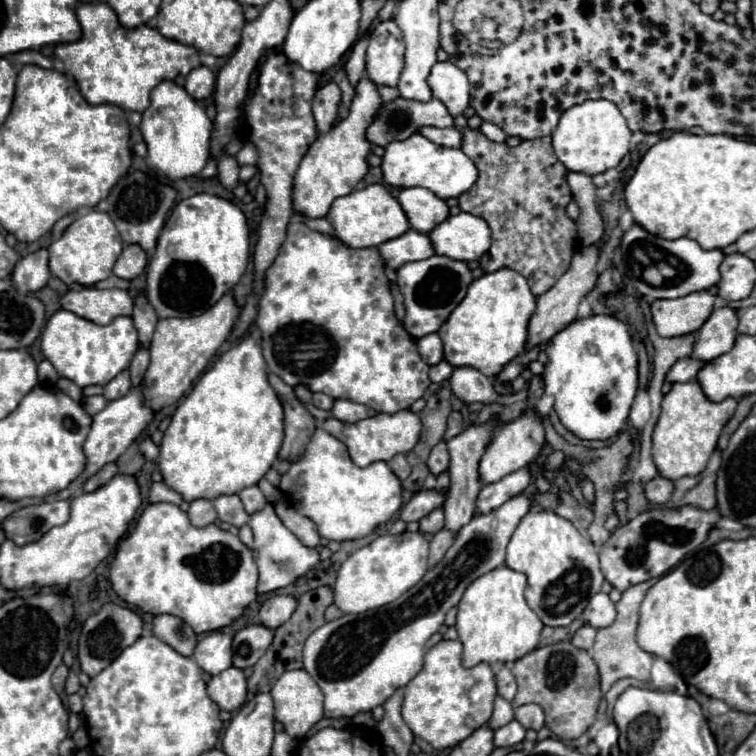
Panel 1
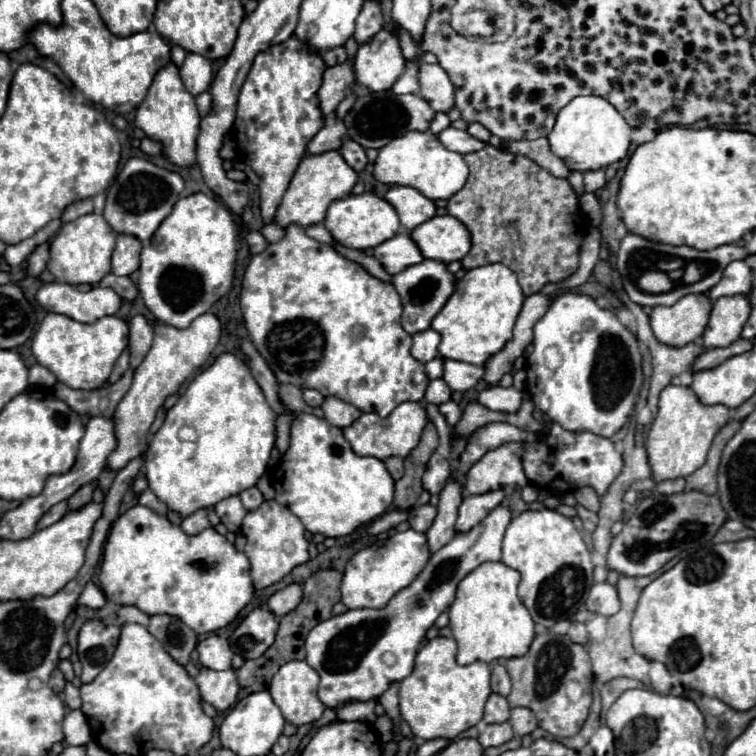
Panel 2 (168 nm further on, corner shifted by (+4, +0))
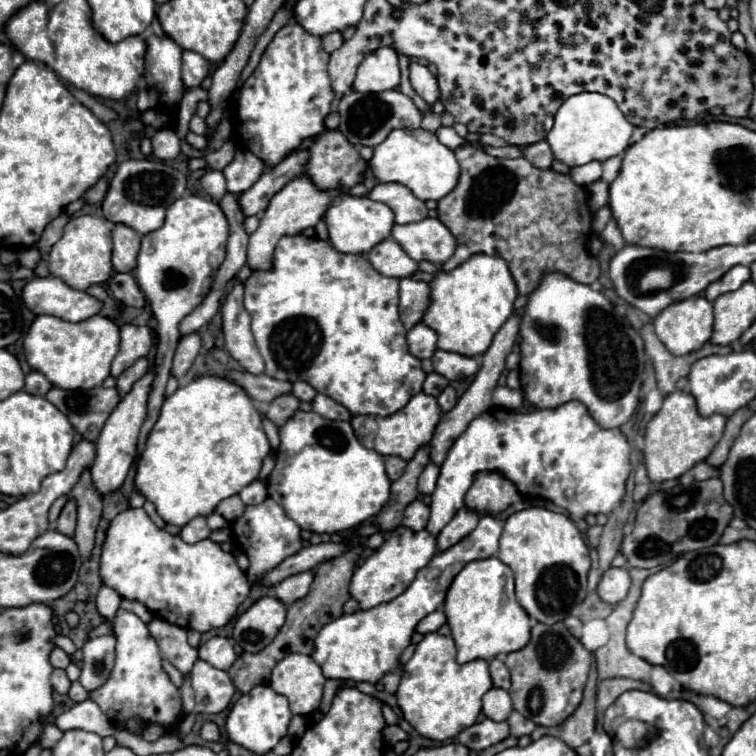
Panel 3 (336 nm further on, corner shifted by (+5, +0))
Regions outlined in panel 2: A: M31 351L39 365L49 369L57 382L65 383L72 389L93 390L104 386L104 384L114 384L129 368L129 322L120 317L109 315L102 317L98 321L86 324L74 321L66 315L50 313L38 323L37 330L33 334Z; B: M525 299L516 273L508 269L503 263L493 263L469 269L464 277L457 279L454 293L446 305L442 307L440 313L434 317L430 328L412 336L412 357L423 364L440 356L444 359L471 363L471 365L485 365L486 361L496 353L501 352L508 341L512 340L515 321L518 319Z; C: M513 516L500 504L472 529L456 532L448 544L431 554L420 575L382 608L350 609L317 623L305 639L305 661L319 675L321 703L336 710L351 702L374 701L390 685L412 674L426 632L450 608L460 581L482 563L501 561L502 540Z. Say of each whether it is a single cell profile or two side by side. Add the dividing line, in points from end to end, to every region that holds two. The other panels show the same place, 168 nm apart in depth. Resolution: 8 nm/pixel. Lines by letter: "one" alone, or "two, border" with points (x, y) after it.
A: two, border (126, 350), (113, 364), (107, 378), (107, 383)
B: two, border (430, 328), (440, 337), (437, 345), (439, 355)
C: one

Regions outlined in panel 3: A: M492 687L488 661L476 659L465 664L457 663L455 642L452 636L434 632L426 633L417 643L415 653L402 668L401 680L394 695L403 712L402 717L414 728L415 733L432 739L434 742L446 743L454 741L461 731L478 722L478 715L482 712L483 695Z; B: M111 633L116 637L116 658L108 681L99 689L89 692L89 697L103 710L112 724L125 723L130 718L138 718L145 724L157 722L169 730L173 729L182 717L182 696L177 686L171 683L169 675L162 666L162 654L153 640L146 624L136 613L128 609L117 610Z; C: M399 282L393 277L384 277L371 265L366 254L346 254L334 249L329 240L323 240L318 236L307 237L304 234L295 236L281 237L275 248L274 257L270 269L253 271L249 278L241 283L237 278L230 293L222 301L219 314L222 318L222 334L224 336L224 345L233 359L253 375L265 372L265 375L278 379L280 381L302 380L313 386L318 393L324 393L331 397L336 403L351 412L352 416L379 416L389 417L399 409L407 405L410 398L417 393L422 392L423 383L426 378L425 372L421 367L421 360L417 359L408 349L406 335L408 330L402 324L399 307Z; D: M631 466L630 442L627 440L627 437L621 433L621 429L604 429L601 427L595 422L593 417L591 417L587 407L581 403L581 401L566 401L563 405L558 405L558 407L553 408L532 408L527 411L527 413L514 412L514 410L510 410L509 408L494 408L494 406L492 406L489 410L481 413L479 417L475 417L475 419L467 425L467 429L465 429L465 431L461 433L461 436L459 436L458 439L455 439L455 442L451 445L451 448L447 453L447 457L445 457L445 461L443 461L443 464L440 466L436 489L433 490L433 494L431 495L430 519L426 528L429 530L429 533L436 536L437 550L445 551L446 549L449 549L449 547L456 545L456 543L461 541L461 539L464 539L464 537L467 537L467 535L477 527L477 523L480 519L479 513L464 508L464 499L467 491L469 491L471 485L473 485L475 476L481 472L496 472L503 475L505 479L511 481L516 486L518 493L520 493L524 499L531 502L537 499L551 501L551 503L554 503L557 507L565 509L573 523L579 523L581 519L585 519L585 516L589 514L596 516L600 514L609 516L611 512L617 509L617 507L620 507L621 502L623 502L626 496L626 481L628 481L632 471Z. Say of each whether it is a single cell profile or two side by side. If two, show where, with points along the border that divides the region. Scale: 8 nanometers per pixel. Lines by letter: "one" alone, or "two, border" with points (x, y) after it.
A: one
B: one
C: two, border (244, 283), (243, 305), (250, 317), (252, 337), (264, 363), (264, 371)
D: two, border (463, 508), (448, 521), (436, 536)

